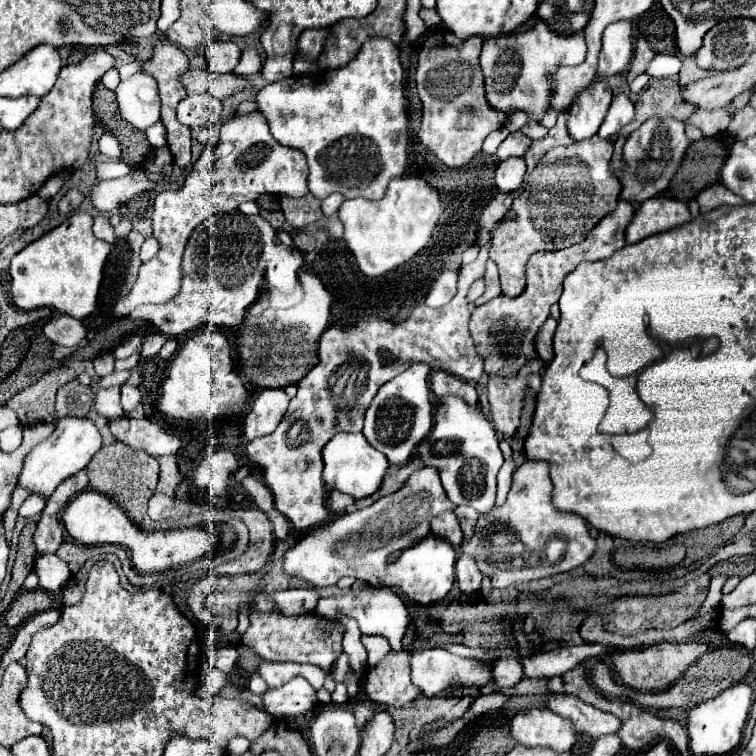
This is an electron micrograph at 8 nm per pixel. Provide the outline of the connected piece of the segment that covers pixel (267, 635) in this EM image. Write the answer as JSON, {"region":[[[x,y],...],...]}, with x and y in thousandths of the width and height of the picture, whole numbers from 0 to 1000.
{"region":[[[343,791],[343,796],[337,796],[337,807],[332,810],[332,828],[321,839],[321,852],[335,857],[348,873],[356,876],[417,878],[433,886],[451,865],[451,844],[454,828],[430,815],[422,812],[377,815],[369,812],[369,807],[364,807],[364,802],[353,796],[353,791]]]}

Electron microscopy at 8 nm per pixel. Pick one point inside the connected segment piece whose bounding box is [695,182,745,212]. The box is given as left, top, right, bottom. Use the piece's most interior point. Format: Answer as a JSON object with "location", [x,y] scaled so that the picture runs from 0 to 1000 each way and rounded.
{"location":[946,258]}

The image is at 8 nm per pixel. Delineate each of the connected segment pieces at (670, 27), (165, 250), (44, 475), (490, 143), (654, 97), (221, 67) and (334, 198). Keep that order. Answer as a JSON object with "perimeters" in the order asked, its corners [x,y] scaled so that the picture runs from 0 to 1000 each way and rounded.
{"perimeters":[[[[866,3],[843,29],[843,40],[869,71],[896,71],[893,32],[872,3]]],[[[329,148],[324,153],[311,153],[306,159],[300,159],[292,167],[290,175],[290,188],[284,188],[282,193],[276,190],[263,212],[258,214],[253,230],[245,235],[242,249],[237,251],[218,251],[210,254],[205,259],[205,275],[202,275],[202,312],[210,317],[210,333],[205,341],[200,341],[197,347],[192,347],[184,357],[184,368],[169,390],[159,392],[151,403],[151,417],[156,421],[171,417],[171,409],[179,409],[189,399],[221,399],[226,397],[239,378],[239,339],[247,323],[250,310],[255,307],[255,302],[261,298],[276,291],[276,286],[290,283],[290,280],[306,280],[313,278],[313,272],[319,267],[327,265],[337,265],[343,257],[380,257],[388,262],[398,262],[409,254],[406,249],[406,214],[403,214],[403,204],[388,196],[377,196],[372,193],[356,175],[353,159],[348,156],[345,148]]],[[[97,550],[78,553],[70,574],[62,582],[57,582],[52,590],[46,590],[41,601],[33,606],[22,638],[38,646],[44,653],[65,659],[73,643],[81,640],[86,632],[97,630],[99,624],[110,622],[131,593],[134,593],[134,574],[120,553],[97,553]]],[[[660,169],[657,175],[647,177],[647,180],[642,183],[642,188],[639,188],[639,201],[642,201],[642,204],[655,204],[657,193],[660,193],[671,180],[673,180],[673,175],[671,175],[668,169]]],[[[864,103],[861,108],[858,108],[858,114],[845,124],[845,132],[840,135],[840,156],[837,156],[837,161],[835,164],[829,164],[819,177],[813,177],[811,180],[811,185],[816,183],[816,180],[832,180],[837,172],[843,172],[856,156],[861,156],[861,153],[890,153],[890,156],[896,156],[896,159],[909,159],[917,148],[919,148],[922,143],[917,140],[917,138],[911,138],[903,127],[901,127],[901,114],[893,108],[893,106],[869,106],[869,103]]],[[[284,53],[274,61],[271,74],[274,74],[276,93],[282,93],[287,98],[308,95],[308,90],[316,85],[319,63],[306,53]]],[[[448,254],[433,259],[433,262],[427,265],[427,283],[430,283],[430,286],[440,286],[454,267],[456,267],[456,259],[448,257]]]]}

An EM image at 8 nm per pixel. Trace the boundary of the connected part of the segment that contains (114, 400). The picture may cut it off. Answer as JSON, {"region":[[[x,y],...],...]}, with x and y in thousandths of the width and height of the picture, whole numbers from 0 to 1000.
{"region":[[[142,513],[142,516],[134,516],[128,521],[128,529],[126,529],[126,540],[134,550],[139,553],[147,553],[147,550],[160,550],[163,542],[157,537],[157,513]]]}

